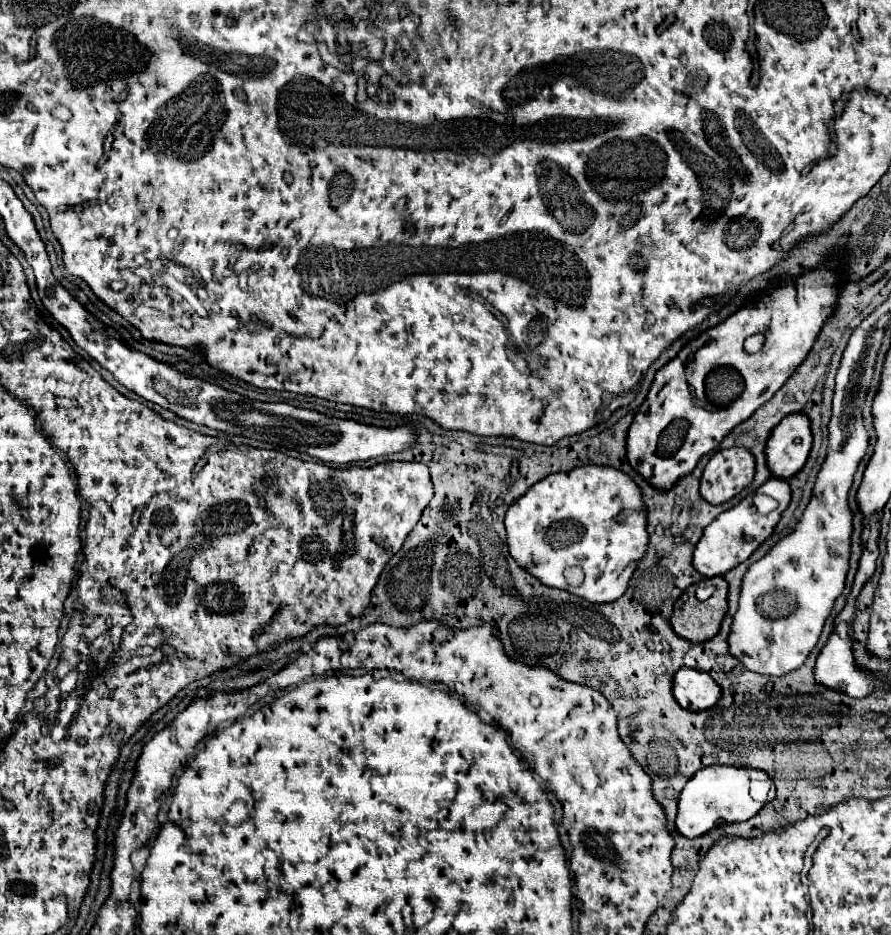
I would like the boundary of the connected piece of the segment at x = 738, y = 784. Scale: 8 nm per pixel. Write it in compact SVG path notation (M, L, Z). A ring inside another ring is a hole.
M713 765L697 771L693 779L679 793L679 809L675 829L687 839L697 839L709 833L713 827L741 823L751 819L761 805L775 799L775 785L771 777L757 769L737 769L727 765Z

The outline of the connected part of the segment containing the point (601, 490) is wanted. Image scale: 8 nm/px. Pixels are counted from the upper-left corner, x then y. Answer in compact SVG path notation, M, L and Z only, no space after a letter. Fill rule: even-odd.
M607 465L575 467L567 473L553 473L541 479L525 495L521 495L521 499L509 505L503 523L507 529L509 555L519 567L537 577L543 585L565 589L591 603L609 603L619 599L625 593L629 579L649 545L647 509L639 487L629 475ZM573 565L579 565L585 573L585 579L579 587L571 587L563 577L563 571Z

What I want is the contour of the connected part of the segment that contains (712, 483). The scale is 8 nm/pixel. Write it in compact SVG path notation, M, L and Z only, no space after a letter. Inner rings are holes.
M743 447L717 451L701 477L701 497L719 505L741 493L755 475L755 459Z

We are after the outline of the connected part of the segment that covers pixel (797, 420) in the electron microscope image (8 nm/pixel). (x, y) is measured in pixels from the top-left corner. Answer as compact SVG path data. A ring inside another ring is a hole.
M803 413L787 415L769 437L765 445L765 457L769 463L771 477L789 479L801 471L811 451L811 429L809 419Z

